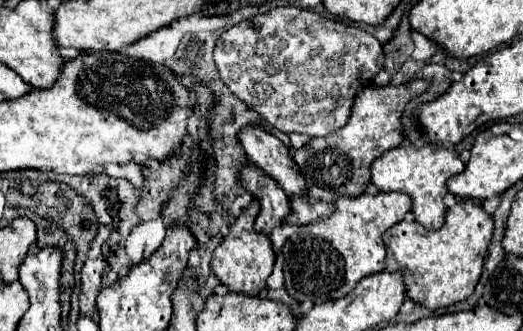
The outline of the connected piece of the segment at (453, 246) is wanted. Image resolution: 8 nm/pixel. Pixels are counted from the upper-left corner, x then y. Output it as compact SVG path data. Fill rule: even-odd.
M458 201L446 213L446 223L436 229L424 229L418 223L400 221L384 233L386 247L394 253L398 265L408 271L406 297L428 309L454 305L472 295L480 279L486 249L492 239L492 217L474 201Z

